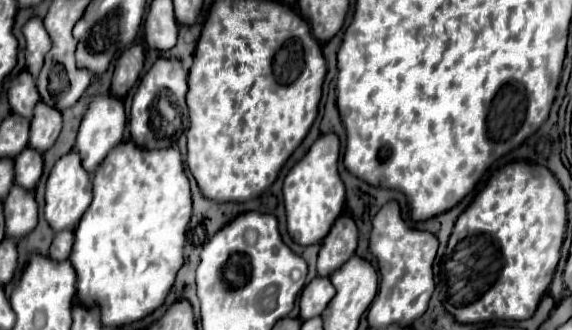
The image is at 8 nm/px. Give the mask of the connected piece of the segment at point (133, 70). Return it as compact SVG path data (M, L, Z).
M133 44L121 54L121 58L117 60L115 72L113 72L113 82L111 82L111 94L115 98L127 96L127 92L139 80L143 64L145 64L145 50L141 44Z

